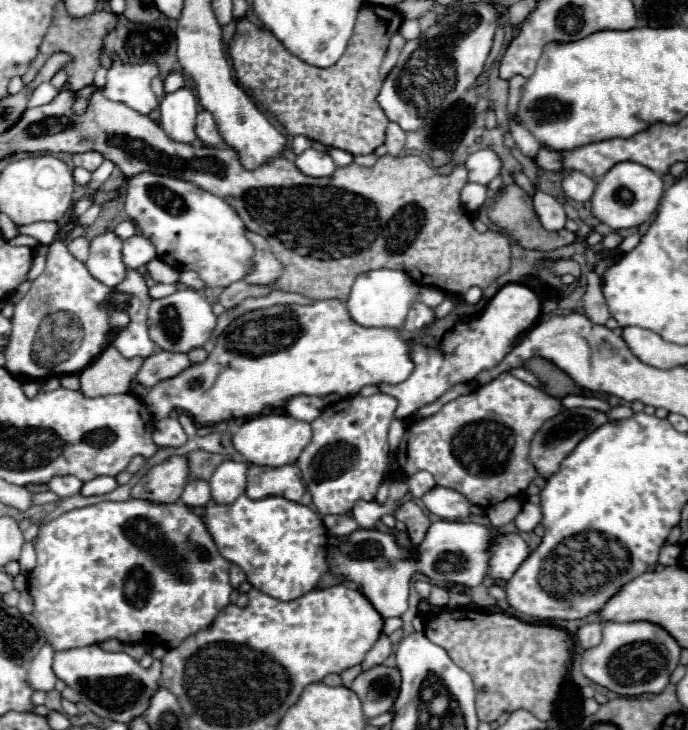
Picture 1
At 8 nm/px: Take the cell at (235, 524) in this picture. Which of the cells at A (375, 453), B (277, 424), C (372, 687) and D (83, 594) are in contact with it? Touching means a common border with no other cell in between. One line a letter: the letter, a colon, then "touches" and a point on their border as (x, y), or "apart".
A: touches (316, 511)
B: apart
C: apart
D: touches (214, 541)

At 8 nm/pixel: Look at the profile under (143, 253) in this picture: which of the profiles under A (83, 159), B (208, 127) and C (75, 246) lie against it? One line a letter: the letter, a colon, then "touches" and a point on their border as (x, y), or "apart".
A: apart
B: apart
C: apart

